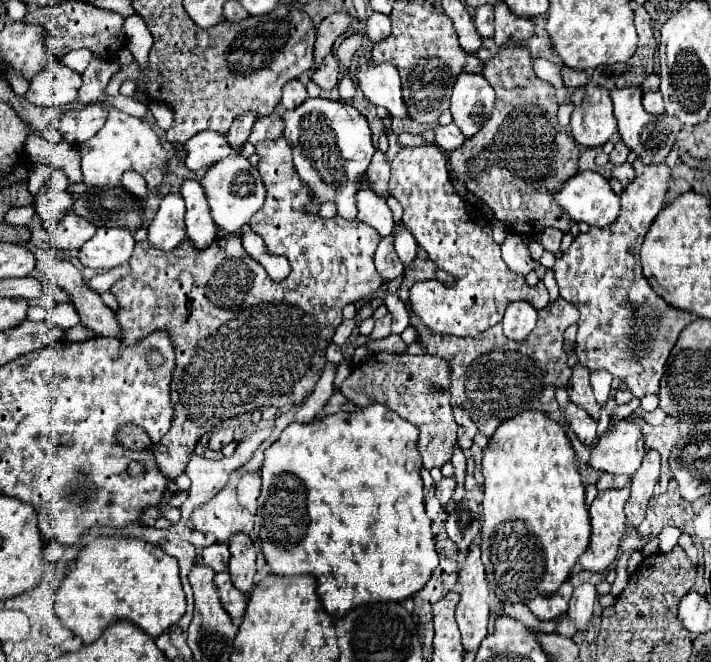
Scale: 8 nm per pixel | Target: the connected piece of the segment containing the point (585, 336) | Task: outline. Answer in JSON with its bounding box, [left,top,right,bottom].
[552,160,692,398]

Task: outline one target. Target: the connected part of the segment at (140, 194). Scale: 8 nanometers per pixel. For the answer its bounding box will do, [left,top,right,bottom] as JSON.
[122,172,148,202]

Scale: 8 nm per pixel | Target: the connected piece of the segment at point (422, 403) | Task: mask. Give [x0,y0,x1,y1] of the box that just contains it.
[340,352,456,468]

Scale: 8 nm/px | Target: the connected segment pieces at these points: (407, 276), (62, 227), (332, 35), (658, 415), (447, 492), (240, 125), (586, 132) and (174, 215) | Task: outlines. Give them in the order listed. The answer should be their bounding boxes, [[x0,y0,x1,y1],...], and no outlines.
[[398,256,454,296],[50,214,96,250],[314,10,352,66],[634,408,668,426],[436,478,456,504],[226,112,256,152],[570,80,616,146],[148,194,184,250]]

